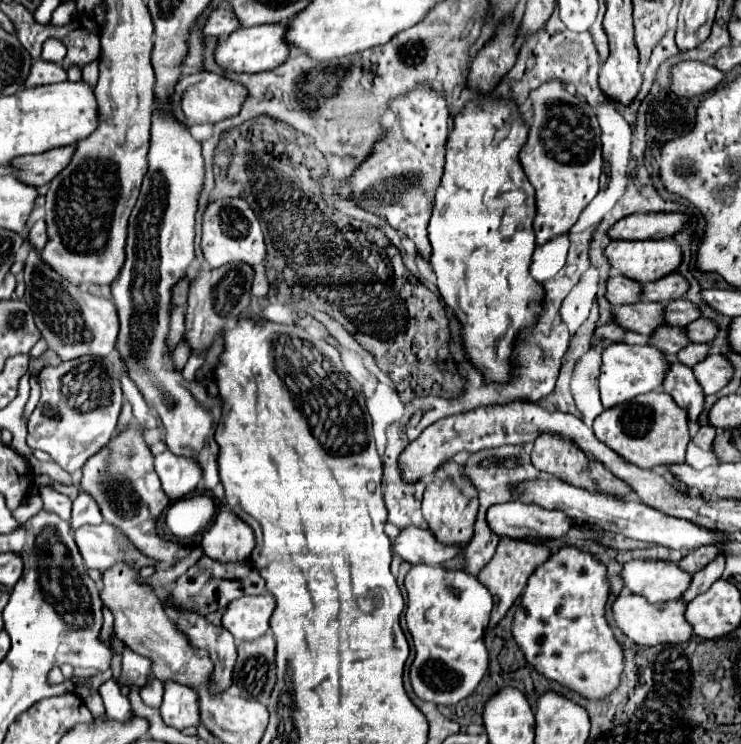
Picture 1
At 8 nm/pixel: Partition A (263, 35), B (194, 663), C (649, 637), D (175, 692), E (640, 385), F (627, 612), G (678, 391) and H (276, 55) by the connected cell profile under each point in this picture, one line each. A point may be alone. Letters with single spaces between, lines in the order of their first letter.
A H
B
C F
D
E
G

